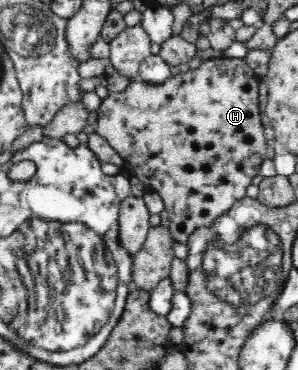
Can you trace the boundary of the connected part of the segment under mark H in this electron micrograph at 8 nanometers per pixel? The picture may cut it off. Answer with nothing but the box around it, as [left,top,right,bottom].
[94,58,268,243]

